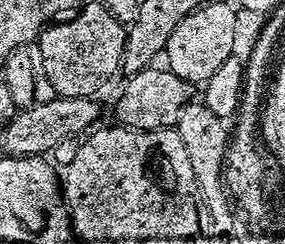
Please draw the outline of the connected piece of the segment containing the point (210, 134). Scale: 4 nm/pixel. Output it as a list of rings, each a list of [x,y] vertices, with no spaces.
[[[193,101],[187,103],[182,109],[180,119],[176,122],[174,129],[182,137],[182,145],[186,145],[186,153],[190,157],[191,167],[194,168],[194,177],[196,184],[200,187],[200,198],[207,214],[208,211],[212,214],[212,219],[218,226],[230,226],[234,207],[230,202],[229,192],[224,182],[224,154],[228,148],[230,136],[225,120],[214,117],[214,113],[206,109],[204,102]]]

